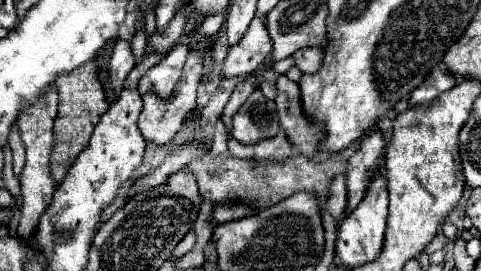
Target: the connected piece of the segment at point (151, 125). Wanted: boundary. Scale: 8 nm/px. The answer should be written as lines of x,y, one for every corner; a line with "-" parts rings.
193,50
187,56
185,68
183,68
183,76
181,76
175,92
167,100
159,98
153,92
147,92
143,96
143,110
139,114
139,130
143,132
147,142
155,142
159,146
167,146
169,140
173,138
173,134
181,130
187,114
195,108
195,94
197,94
197,86
201,84
201,78
203,78
203,54
199,50

